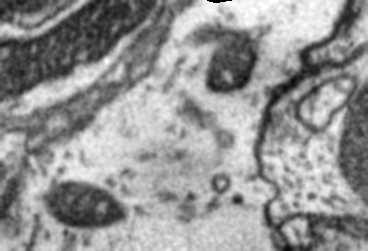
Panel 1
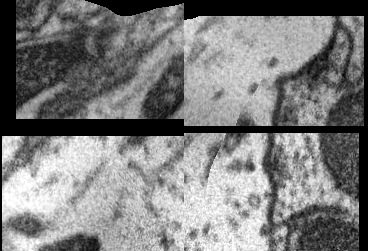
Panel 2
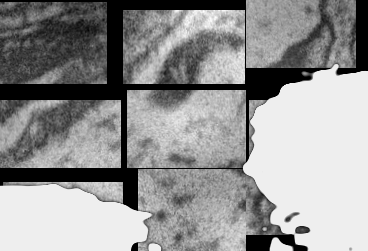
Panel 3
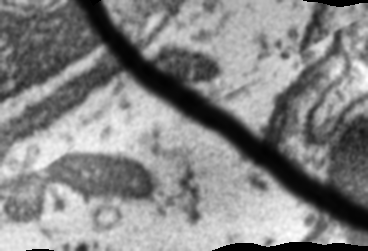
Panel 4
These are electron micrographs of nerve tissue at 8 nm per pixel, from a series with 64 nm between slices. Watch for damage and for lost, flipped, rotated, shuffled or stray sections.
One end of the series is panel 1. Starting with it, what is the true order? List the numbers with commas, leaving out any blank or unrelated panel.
1, 4, 3, 2

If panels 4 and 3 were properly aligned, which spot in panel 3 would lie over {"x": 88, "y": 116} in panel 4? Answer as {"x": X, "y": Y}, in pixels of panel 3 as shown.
{"x": 86, "y": 139}

